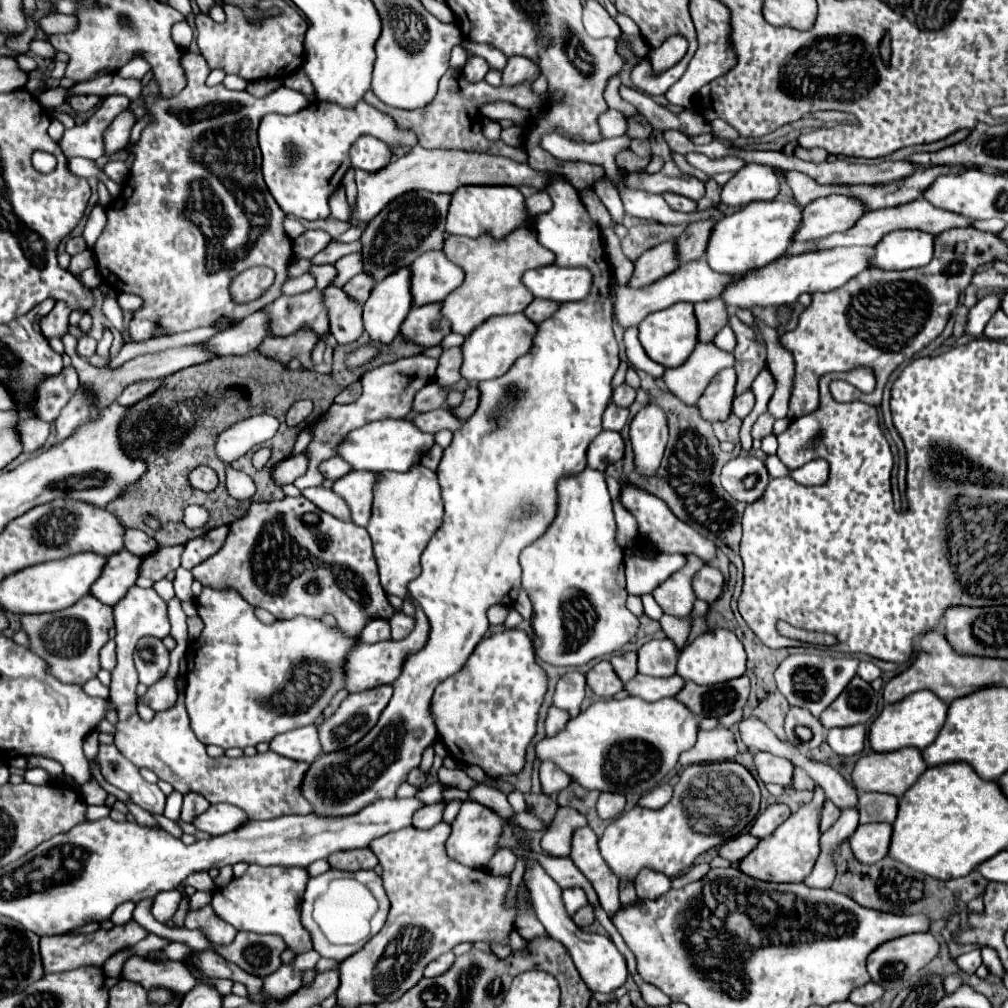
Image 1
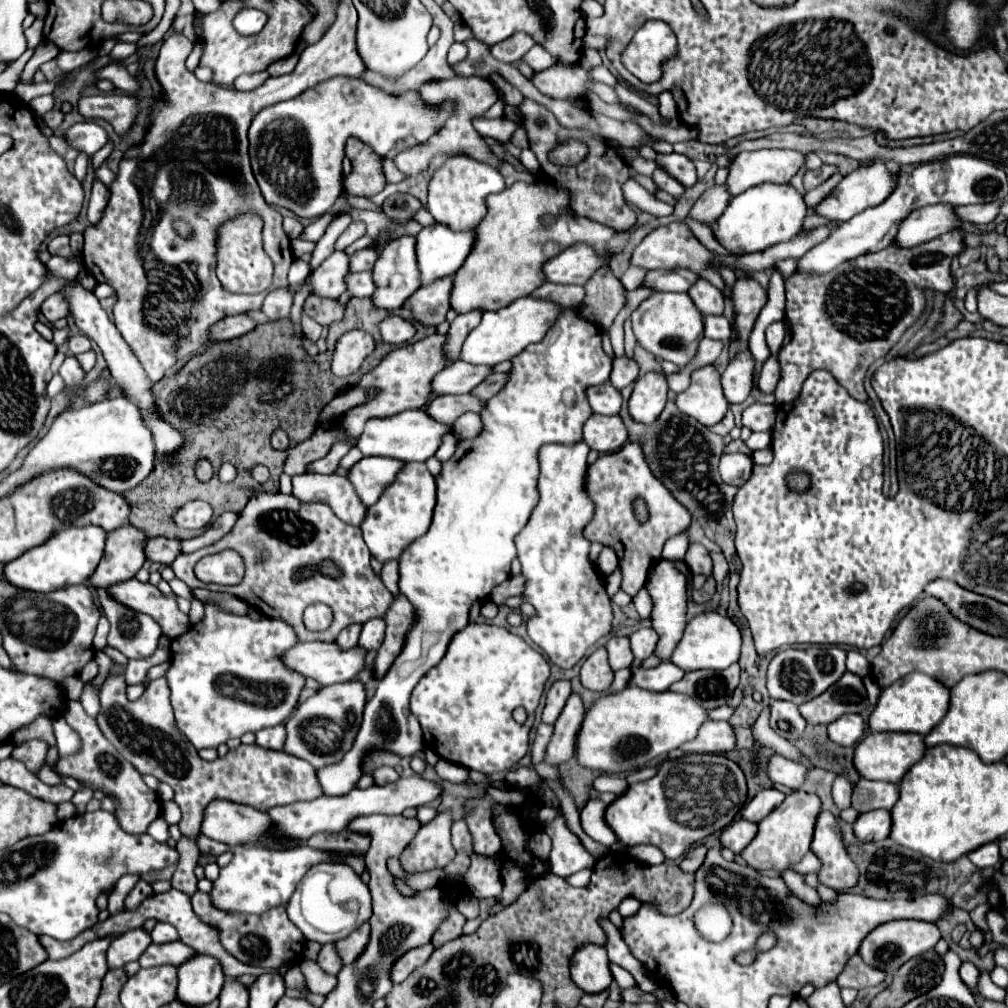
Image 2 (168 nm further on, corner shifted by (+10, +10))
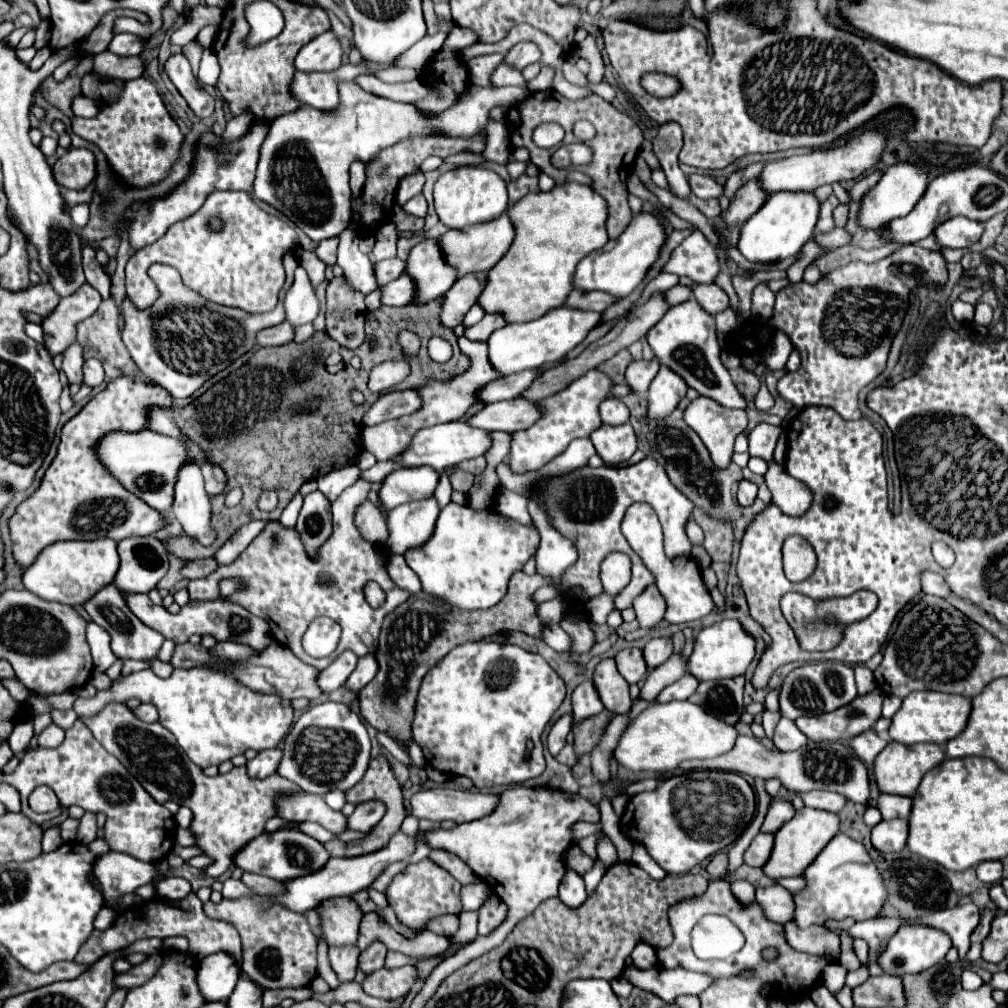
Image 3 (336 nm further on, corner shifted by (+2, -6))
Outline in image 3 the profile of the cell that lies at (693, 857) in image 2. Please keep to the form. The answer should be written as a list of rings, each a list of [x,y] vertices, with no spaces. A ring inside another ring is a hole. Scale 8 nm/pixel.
[[[726,850],[716,852],[716,854],[712,856],[712,860],[710,860],[710,864],[706,866],[706,870],[708,870],[714,878],[722,878],[722,876],[726,874],[726,870],[728,870],[728,852],[726,852]]]

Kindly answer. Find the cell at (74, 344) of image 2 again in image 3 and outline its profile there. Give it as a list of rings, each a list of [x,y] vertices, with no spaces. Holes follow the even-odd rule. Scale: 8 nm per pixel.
[[[92,358],[86,360],[84,362],[84,382],[82,384],[90,386],[90,388],[96,388],[96,386],[102,384],[102,380],[104,380],[104,370],[102,370],[100,360],[92,360]]]

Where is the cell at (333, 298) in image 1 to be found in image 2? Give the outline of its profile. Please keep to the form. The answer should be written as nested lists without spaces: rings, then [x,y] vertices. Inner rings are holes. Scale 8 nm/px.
[[[358,272],[358,274],[346,276],[346,290],[352,294],[352,298],[372,296],[372,292],[374,292],[372,272]]]

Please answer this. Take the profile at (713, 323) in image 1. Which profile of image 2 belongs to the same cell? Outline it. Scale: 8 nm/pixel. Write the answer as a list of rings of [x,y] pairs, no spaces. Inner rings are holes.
[[[698,280],[698,284],[688,290],[688,296],[692,298],[702,316],[720,316],[724,312],[724,296],[708,280]]]

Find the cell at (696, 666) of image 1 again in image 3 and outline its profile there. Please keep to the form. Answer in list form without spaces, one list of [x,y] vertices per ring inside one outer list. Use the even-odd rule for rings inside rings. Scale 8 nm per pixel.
[[[720,620],[712,626],[702,628],[696,634],[694,652],[688,660],[688,672],[692,676],[696,676],[700,682],[742,676],[754,658],[754,648],[756,648],[754,638],[742,628],[742,624],[738,620]]]

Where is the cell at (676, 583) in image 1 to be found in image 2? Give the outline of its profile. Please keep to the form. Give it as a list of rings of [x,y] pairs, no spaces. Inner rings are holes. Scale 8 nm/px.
[[[656,562],[648,574],[646,582],[648,594],[652,598],[654,610],[652,610],[652,628],[658,632],[658,648],[656,654],[662,660],[668,660],[674,652],[676,644],[680,642],[684,628],[686,628],[686,602],[688,602],[688,578],[672,564],[672,562]]]

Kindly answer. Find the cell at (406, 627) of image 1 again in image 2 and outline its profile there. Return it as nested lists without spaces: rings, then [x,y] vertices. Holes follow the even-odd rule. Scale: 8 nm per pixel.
[[[372,618],[364,624],[358,646],[366,648],[366,650],[378,650],[382,640],[384,640],[384,630],[386,630],[386,622],[384,618]]]

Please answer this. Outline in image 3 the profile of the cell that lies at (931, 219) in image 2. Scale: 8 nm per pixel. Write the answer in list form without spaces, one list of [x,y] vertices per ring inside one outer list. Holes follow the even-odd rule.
[[[956,216],[940,224],[934,234],[942,248],[968,248],[980,240],[982,232],[984,222],[976,222],[966,216]]]

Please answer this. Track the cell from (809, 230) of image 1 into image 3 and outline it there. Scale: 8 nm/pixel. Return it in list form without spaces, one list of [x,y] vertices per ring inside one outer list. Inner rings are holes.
[[[904,160],[890,166],[884,172],[884,176],[878,180],[878,184],[864,196],[860,210],[860,224],[864,228],[880,228],[898,216],[906,216],[924,196],[926,186],[928,186],[928,174],[918,164]]]

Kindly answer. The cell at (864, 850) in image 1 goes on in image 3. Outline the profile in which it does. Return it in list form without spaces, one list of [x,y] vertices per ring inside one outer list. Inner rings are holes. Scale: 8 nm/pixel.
[[[882,820],[872,828],[872,844],[880,852],[900,852],[908,840],[908,820]]]

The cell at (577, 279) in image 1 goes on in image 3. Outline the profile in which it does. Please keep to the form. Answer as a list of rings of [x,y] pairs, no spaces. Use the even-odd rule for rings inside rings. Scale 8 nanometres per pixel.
[[[640,212],[640,214],[632,216],[632,222],[616,240],[608,240],[606,246],[588,254],[578,264],[576,276],[574,276],[574,286],[582,288],[582,290],[612,292],[614,296],[628,296],[646,278],[648,270],[658,260],[664,240],[666,240],[666,232],[656,214]]]

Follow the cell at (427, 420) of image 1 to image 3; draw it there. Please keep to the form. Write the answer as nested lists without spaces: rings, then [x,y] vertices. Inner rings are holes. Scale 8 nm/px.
[[[512,398],[482,406],[476,414],[468,418],[472,426],[478,428],[530,428],[542,416],[538,402],[526,398]]]

